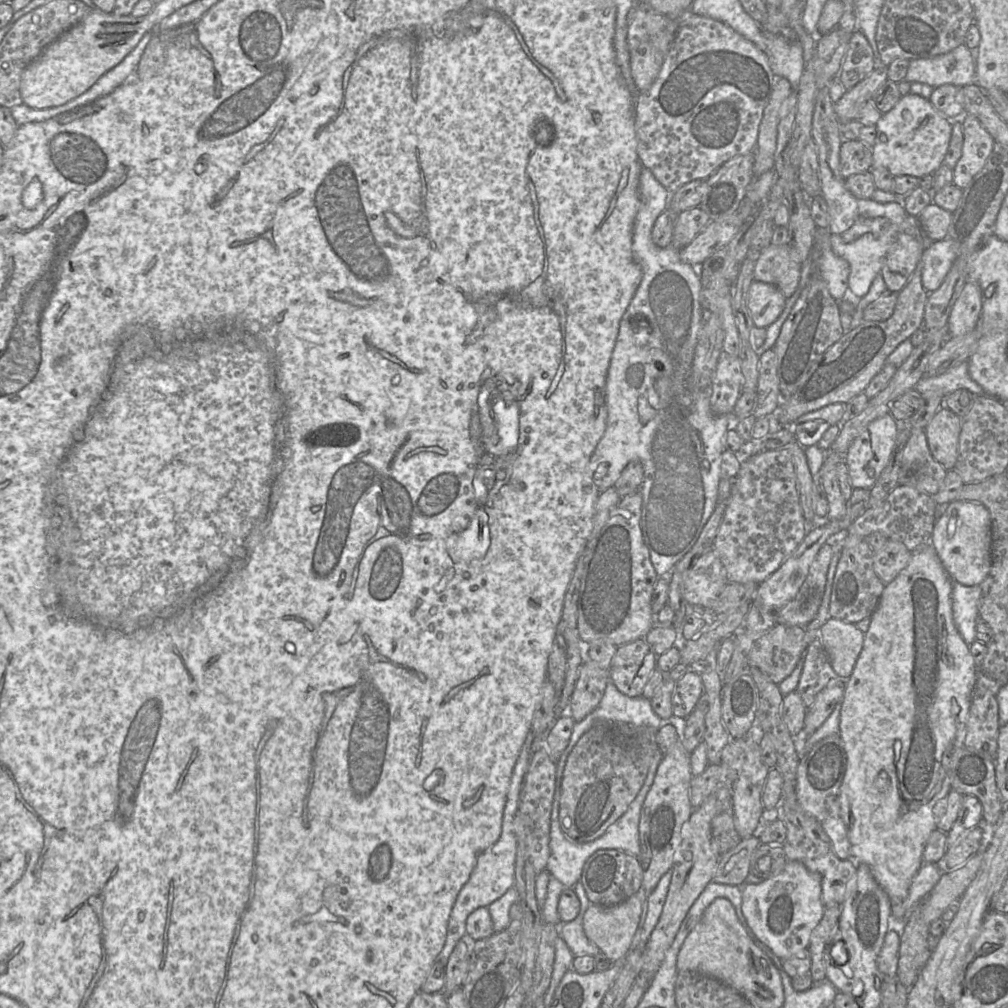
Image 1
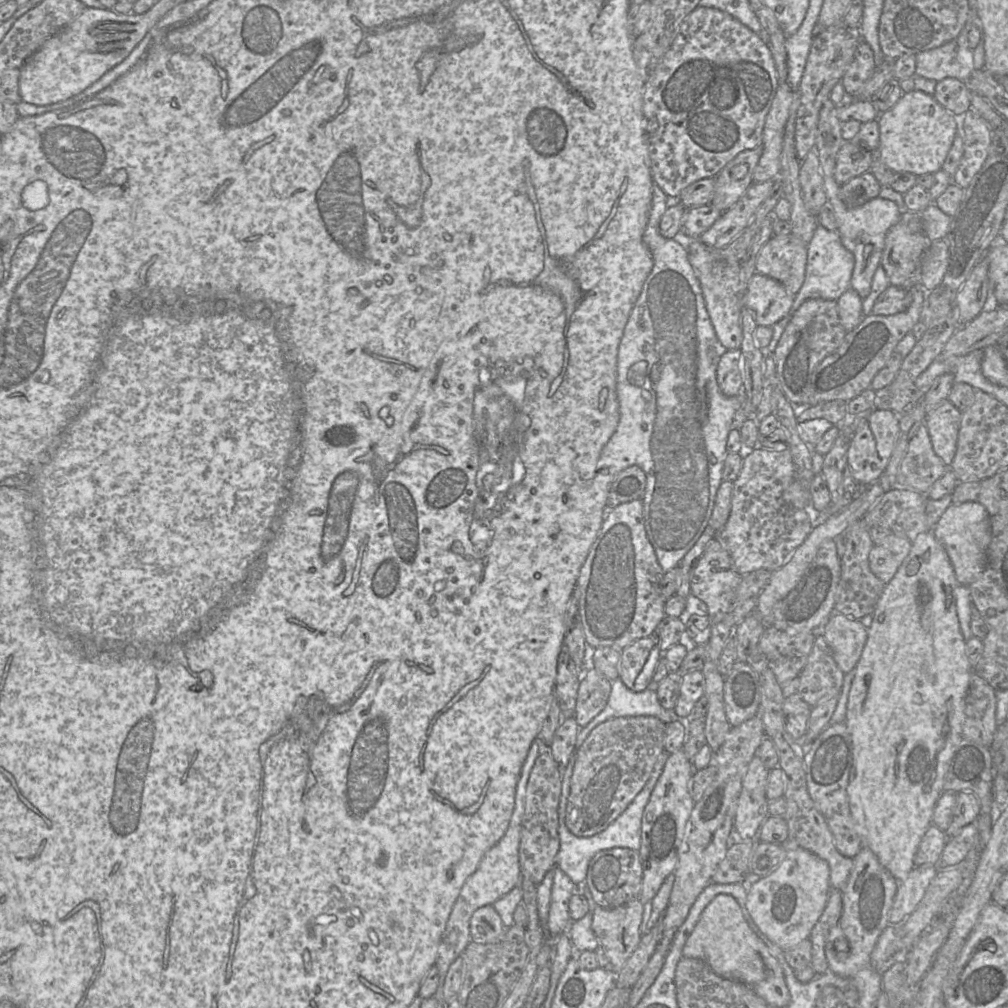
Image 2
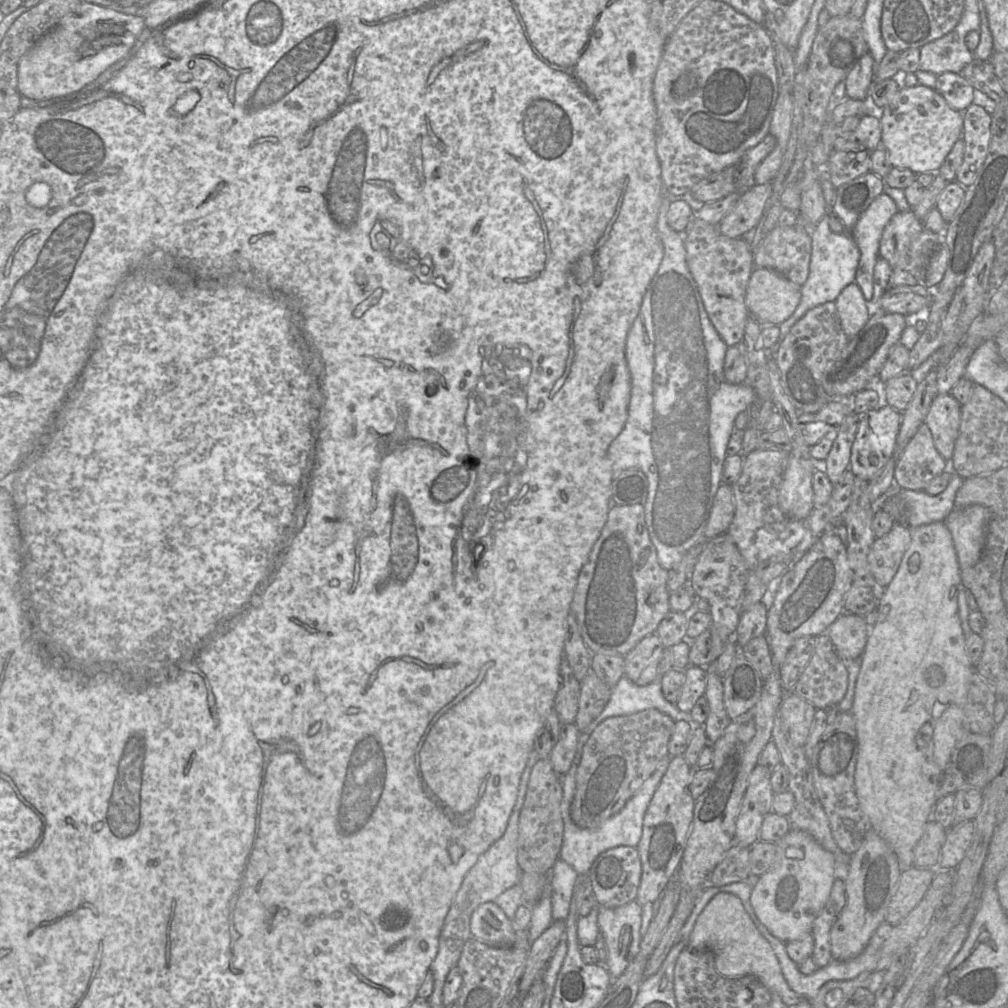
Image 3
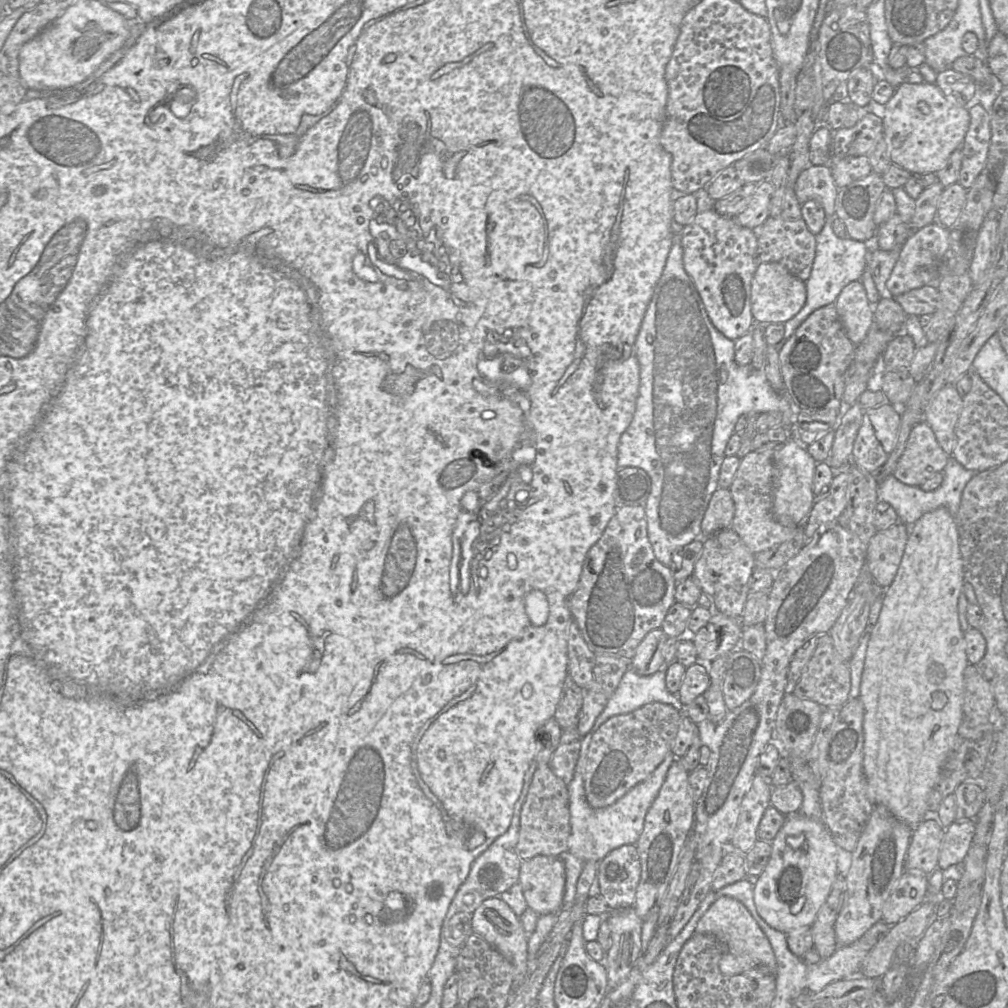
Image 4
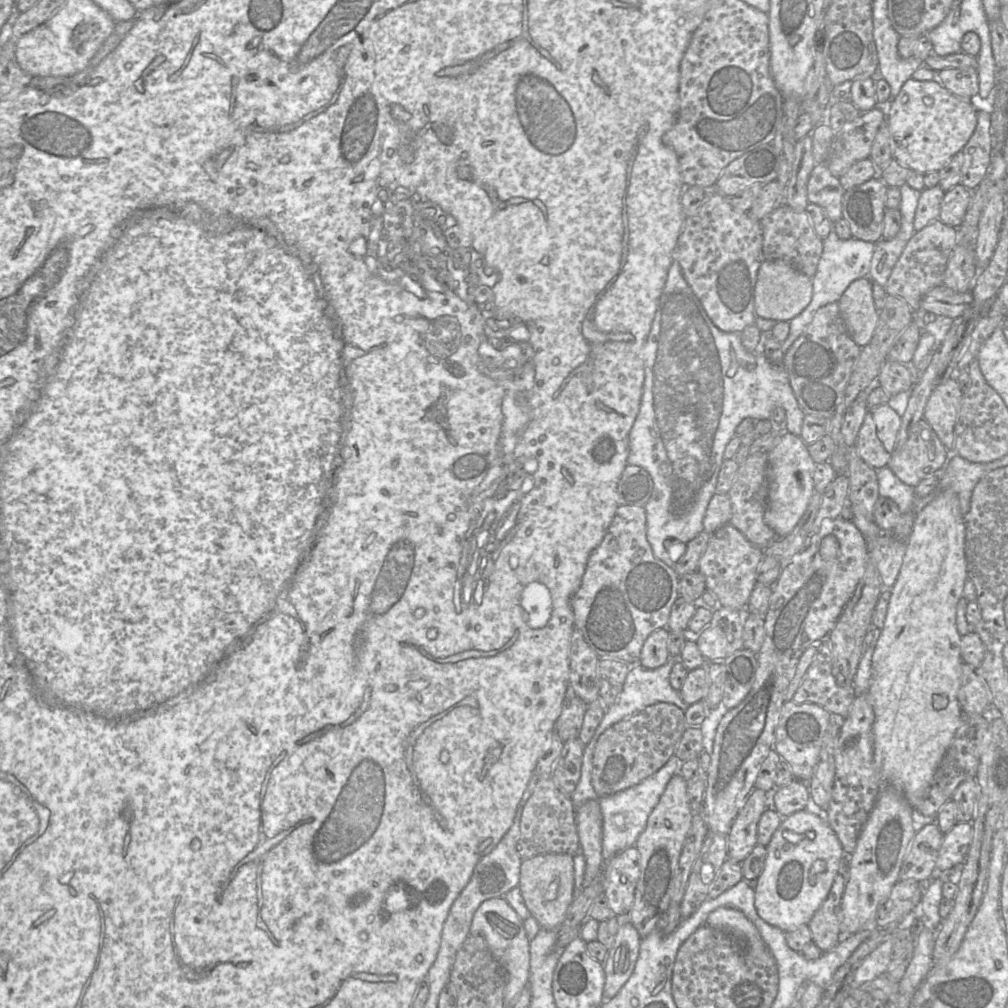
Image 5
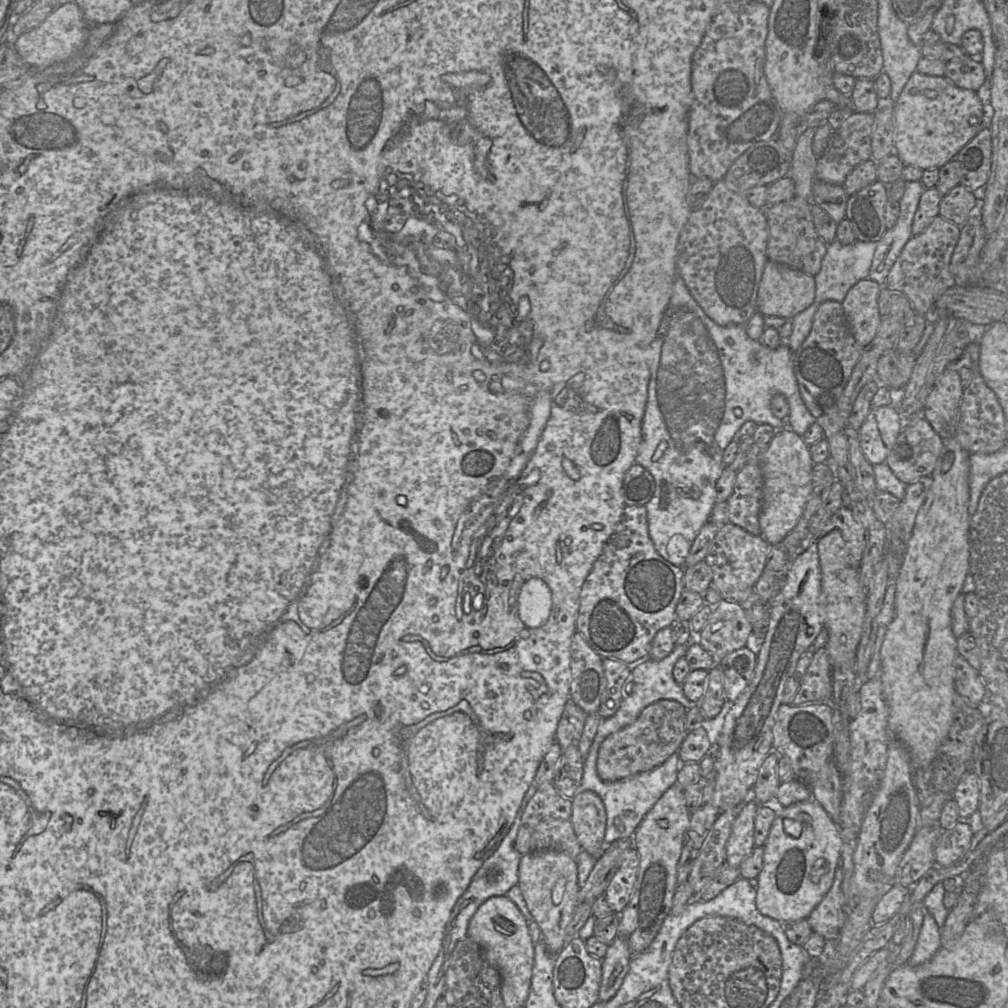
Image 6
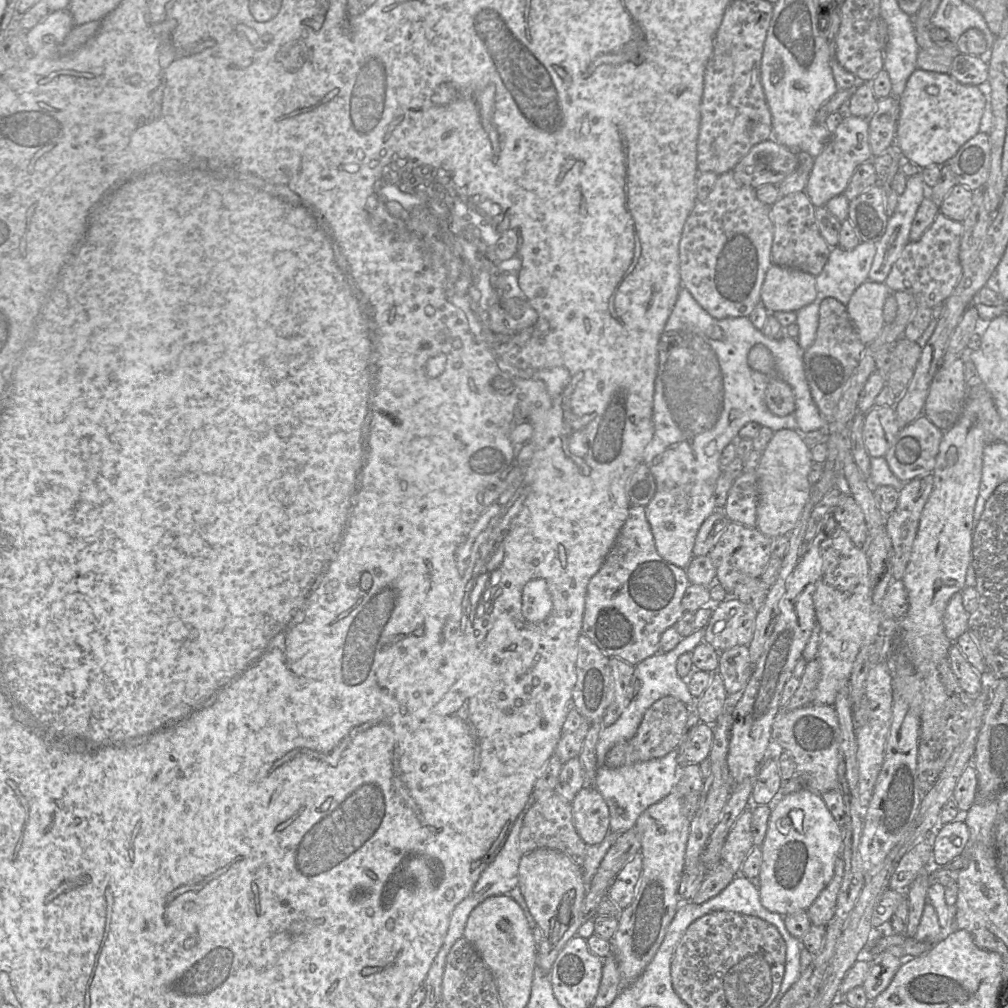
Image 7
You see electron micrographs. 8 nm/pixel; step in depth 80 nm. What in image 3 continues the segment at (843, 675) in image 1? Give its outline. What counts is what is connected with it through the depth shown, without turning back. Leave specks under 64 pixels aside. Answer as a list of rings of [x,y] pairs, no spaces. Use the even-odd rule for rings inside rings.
[[[843,612],[826,633],[829,635],[837,655],[845,662],[861,658],[871,627],[864,616]]]

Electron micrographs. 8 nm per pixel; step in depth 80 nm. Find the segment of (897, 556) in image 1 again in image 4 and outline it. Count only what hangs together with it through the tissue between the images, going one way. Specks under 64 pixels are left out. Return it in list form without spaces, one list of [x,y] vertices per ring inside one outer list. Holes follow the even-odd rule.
[[[898,522],[872,537],[867,547],[866,568],[881,588],[893,582],[904,554],[909,526]]]

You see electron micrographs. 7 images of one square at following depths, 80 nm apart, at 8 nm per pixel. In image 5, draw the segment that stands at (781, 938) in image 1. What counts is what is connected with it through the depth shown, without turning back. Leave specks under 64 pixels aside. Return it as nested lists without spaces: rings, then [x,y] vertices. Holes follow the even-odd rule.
[[[801,810],[783,820],[766,846],[767,856],[755,888],[755,908],[768,924],[784,932],[809,923],[828,896],[844,851],[824,816]]]

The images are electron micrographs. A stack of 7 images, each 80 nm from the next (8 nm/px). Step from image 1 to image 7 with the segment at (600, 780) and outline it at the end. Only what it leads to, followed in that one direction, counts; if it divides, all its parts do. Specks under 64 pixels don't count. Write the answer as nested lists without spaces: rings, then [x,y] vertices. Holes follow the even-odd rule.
[[[665,696],[654,702],[645,712],[635,735],[612,746],[606,753],[605,766],[616,769],[625,765],[661,758],[676,750],[681,741],[690,708],[673,696]]]

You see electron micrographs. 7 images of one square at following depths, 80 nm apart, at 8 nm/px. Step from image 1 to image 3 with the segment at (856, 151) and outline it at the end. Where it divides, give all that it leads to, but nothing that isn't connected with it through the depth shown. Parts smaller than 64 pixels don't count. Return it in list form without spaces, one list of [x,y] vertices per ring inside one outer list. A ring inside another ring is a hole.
[[[833,151],[824,171],[837,189],[843,184],[870,171],[872,152]]]

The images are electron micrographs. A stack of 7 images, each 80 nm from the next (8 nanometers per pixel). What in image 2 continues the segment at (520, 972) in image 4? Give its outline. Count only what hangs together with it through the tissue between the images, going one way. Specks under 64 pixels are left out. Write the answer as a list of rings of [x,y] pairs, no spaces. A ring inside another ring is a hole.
[[[486,905],[472,914],[469,929],[472,941],[495,943],[503,937],[507,928],[493,906]]]

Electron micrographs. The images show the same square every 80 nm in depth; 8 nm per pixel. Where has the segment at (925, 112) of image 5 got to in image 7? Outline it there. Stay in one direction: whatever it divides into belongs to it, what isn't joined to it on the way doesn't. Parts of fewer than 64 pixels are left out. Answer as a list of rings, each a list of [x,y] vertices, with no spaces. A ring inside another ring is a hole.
[[[920,68],[911,74],[904,91],[897,99],[899,115],[895,147],[903,159],[910,160],[921,169],[931,165],[943,166],[955,156],[959,148],[980,131],[986,105],[986,98],[978,86],[961,84],[949,73],[926,71]]]

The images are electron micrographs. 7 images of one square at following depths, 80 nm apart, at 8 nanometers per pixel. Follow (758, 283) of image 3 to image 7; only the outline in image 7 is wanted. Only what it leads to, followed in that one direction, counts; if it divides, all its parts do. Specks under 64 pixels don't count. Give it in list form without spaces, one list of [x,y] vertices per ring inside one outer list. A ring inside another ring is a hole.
[[[773,263],[765,275],[760,301],[769,313],[797,312],[816,296],[814,275]]]

